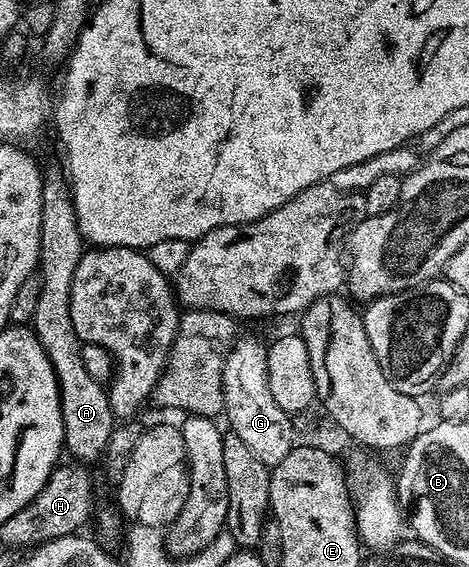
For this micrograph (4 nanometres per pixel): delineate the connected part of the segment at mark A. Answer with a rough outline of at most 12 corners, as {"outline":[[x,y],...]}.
{"outline":[[65,174],[42,187],[30,328],[56,376],[64,449],[101,460],[108,390],[82,363],[70,283],[86,243]]}

